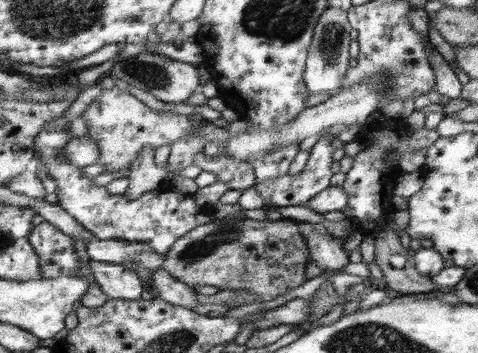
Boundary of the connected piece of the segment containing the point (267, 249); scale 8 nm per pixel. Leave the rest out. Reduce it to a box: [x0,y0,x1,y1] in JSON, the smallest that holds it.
[163,217,309,301]

